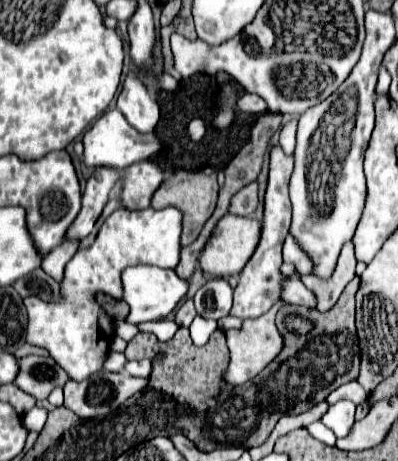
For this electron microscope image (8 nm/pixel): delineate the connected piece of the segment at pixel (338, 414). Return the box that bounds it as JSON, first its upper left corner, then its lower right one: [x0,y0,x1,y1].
[321,400,355,438]

